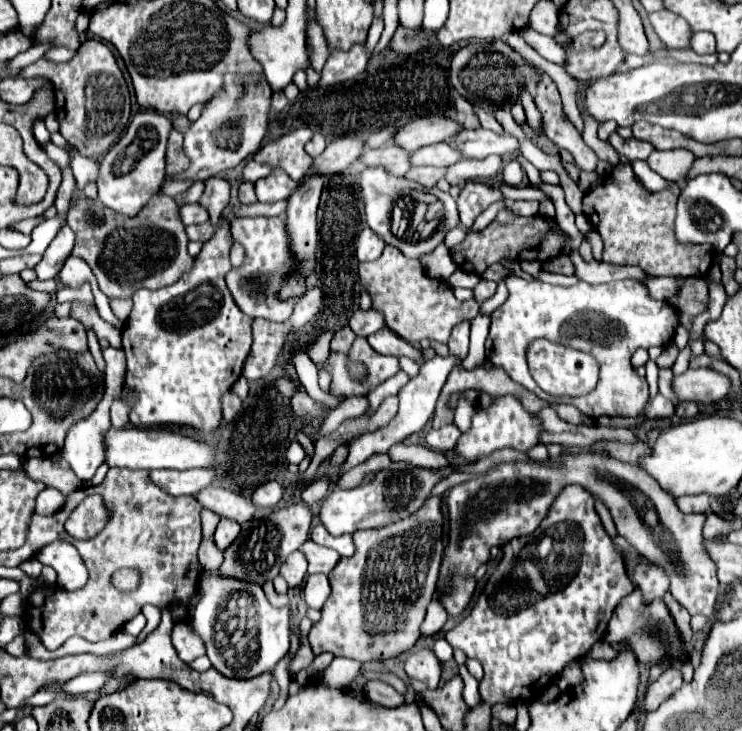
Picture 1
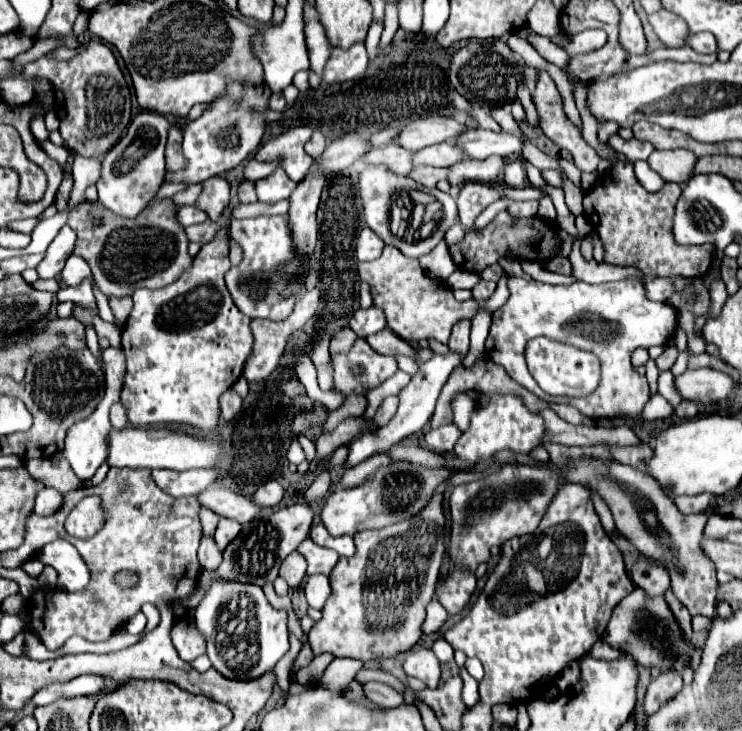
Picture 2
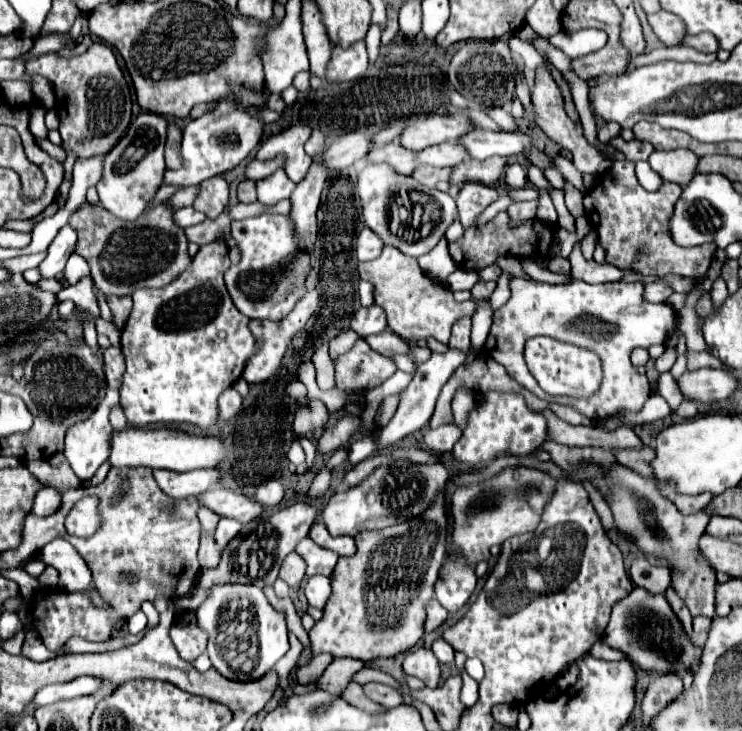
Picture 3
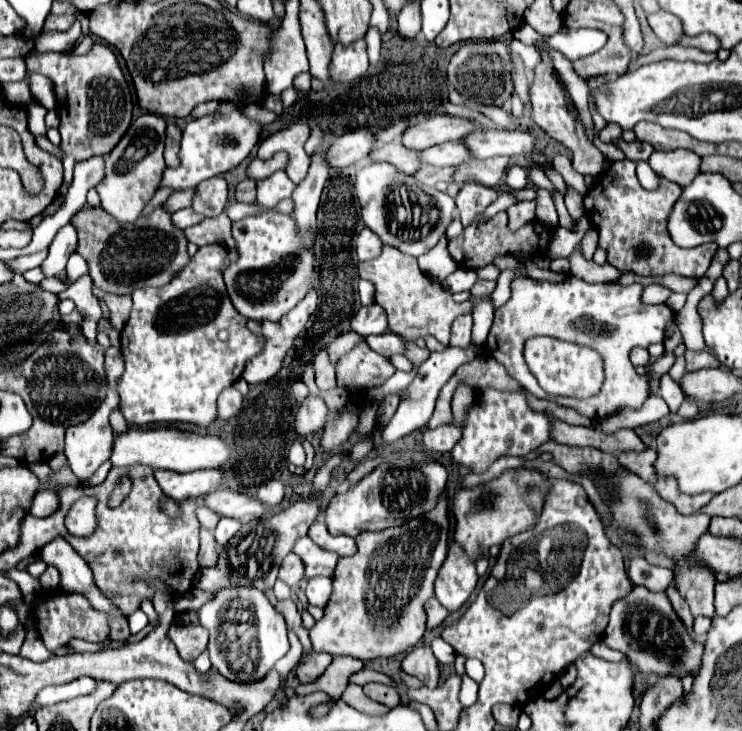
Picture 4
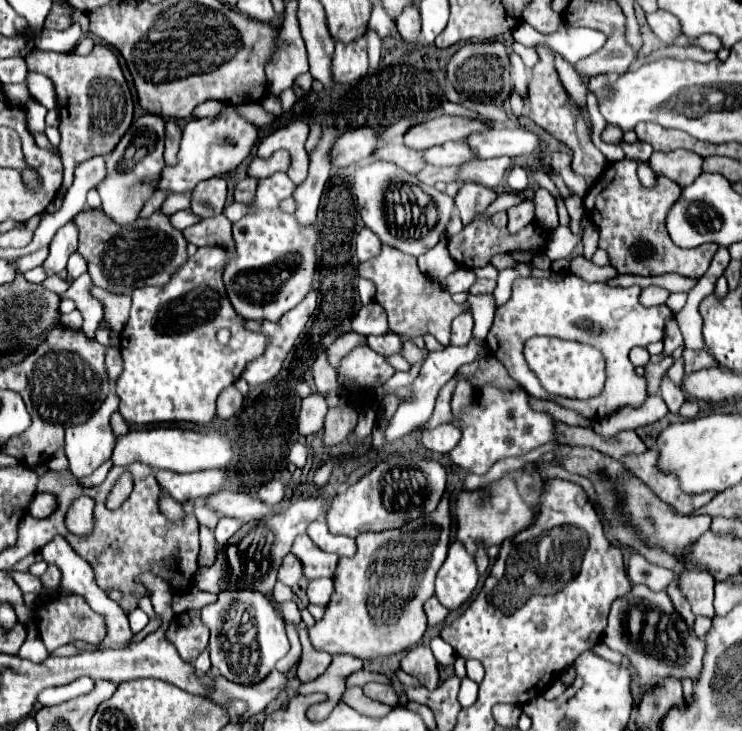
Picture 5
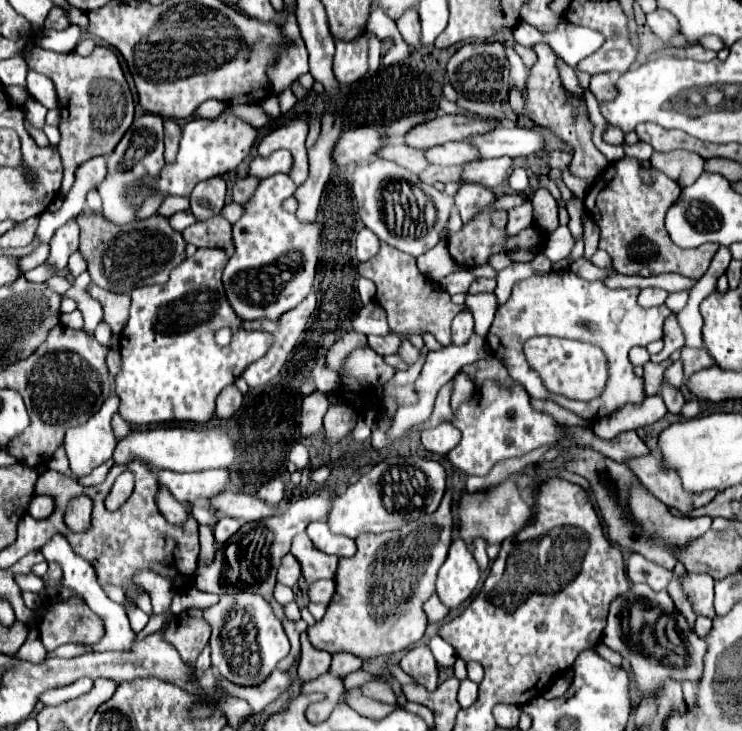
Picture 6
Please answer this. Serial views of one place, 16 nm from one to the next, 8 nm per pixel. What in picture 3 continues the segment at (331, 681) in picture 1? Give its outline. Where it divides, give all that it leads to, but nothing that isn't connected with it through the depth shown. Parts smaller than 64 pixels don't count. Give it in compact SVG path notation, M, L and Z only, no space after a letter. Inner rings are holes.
M334 658L332 664L326 668L322 678L316 684L301 685L298 684L293 688L294 694L302 694L314 688L328 690L332 694L342 694L346 686L352 682L352 676L364 666L364 662L354 660L354 658Z

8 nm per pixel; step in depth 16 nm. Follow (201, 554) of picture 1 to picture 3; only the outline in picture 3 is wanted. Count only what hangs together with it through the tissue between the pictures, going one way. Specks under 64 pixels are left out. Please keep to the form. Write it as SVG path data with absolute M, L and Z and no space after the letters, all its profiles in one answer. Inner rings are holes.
M204 530L201 531L198 561L201 568L215 568L221 559L221 550L217 548L214 536Z

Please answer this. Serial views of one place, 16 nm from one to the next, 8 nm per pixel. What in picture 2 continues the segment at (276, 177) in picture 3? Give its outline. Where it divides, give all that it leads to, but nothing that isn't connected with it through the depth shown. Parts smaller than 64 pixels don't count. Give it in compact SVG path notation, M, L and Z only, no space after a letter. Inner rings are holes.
M276 168L268 178L262 178L256 182L258 200L268 202L268 204L274 204L276 200L290 198L294 188L296 188L296 182L288 180L288 174L282 168Z

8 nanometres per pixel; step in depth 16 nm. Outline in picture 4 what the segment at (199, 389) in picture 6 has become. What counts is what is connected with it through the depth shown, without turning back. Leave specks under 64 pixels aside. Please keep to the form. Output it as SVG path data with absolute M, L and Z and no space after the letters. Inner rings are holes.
M222 242L202 246L190 264L162 288L140 288L132 294L134 306L122 330L122 354L126 370L120 380L120 408L132 426L146 426L156 422L190 422L200 428L210 428L216 422L216 400L220 392L232 386L244 372L244 366L262 348L262 340L254 336L240 312L230 302L224 288L222 274L230 266L228 250ZM226 330L228 340L220 342L218 332Z

